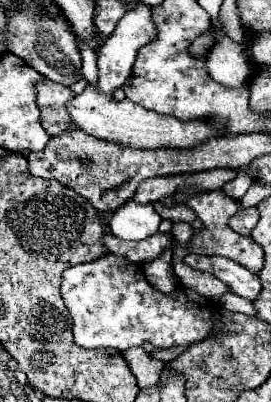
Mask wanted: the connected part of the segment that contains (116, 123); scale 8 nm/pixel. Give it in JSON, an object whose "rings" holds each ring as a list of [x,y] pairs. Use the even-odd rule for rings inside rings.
{"rings":[[[86,87],[80,95],[76,95],[70,101],[68,111],[70,111],[70,117],[74,119],[78,129],[82,129],[98,139],[122,143],[122,145],[128,145],[134,149],[156,149],[156,147],[190,149],[210,137],[220,135],[206,121],[178,121],[176,117],[158,115],[158,113],[148,111],[136,103],[128,103],[128,99],[118,103],[118,101],[114,101],[112,95],[102,95],[94,87]]]}

